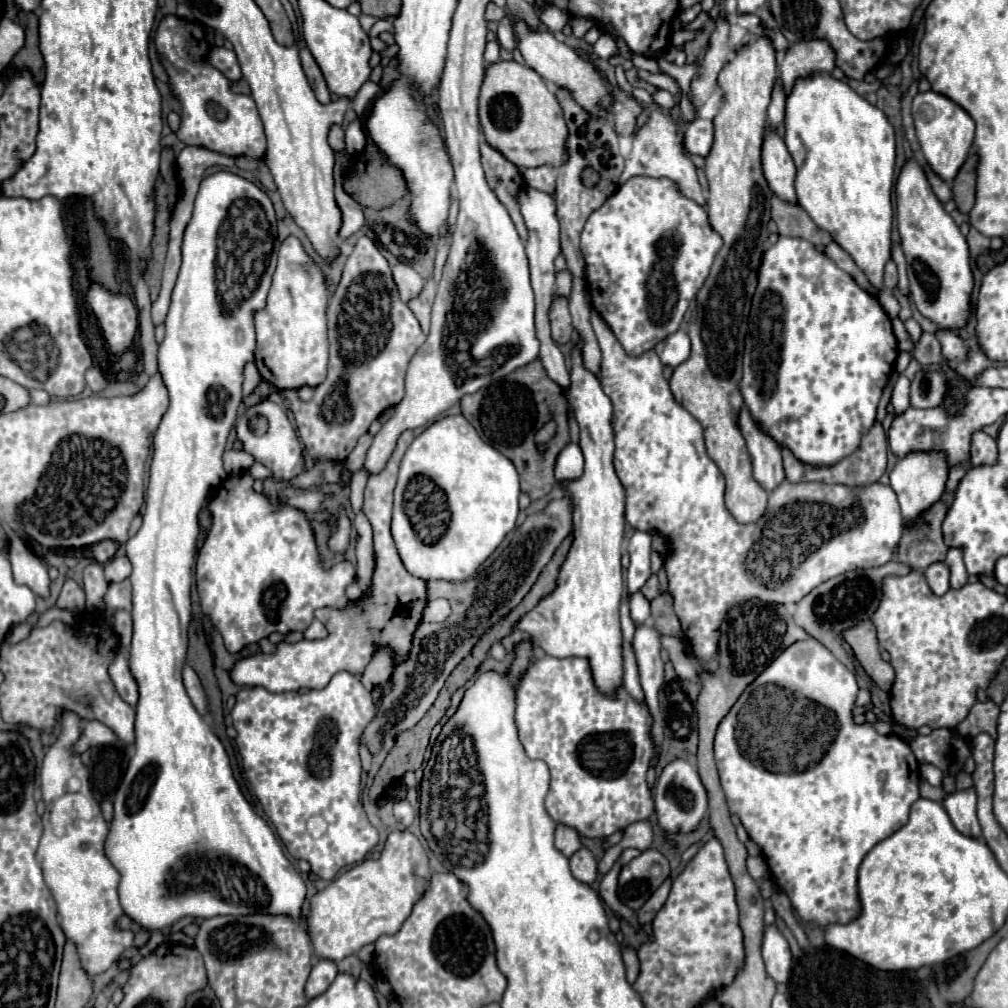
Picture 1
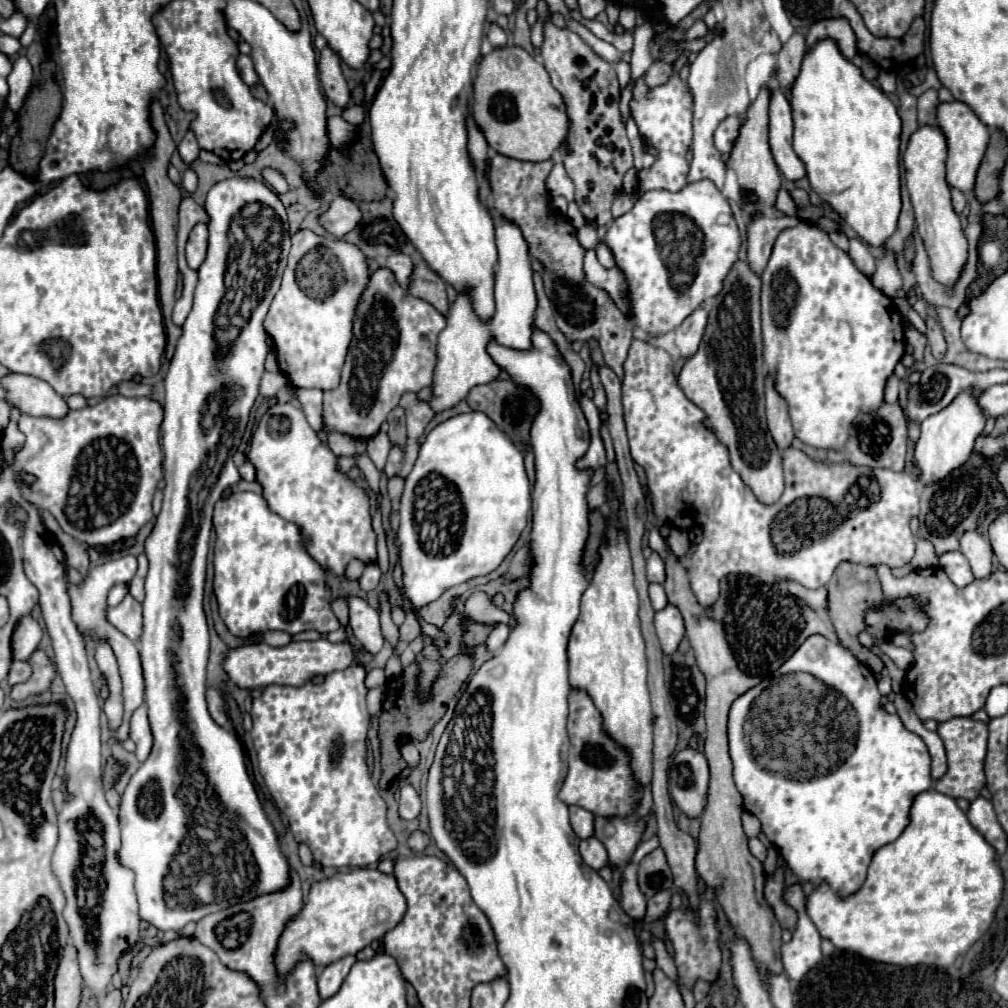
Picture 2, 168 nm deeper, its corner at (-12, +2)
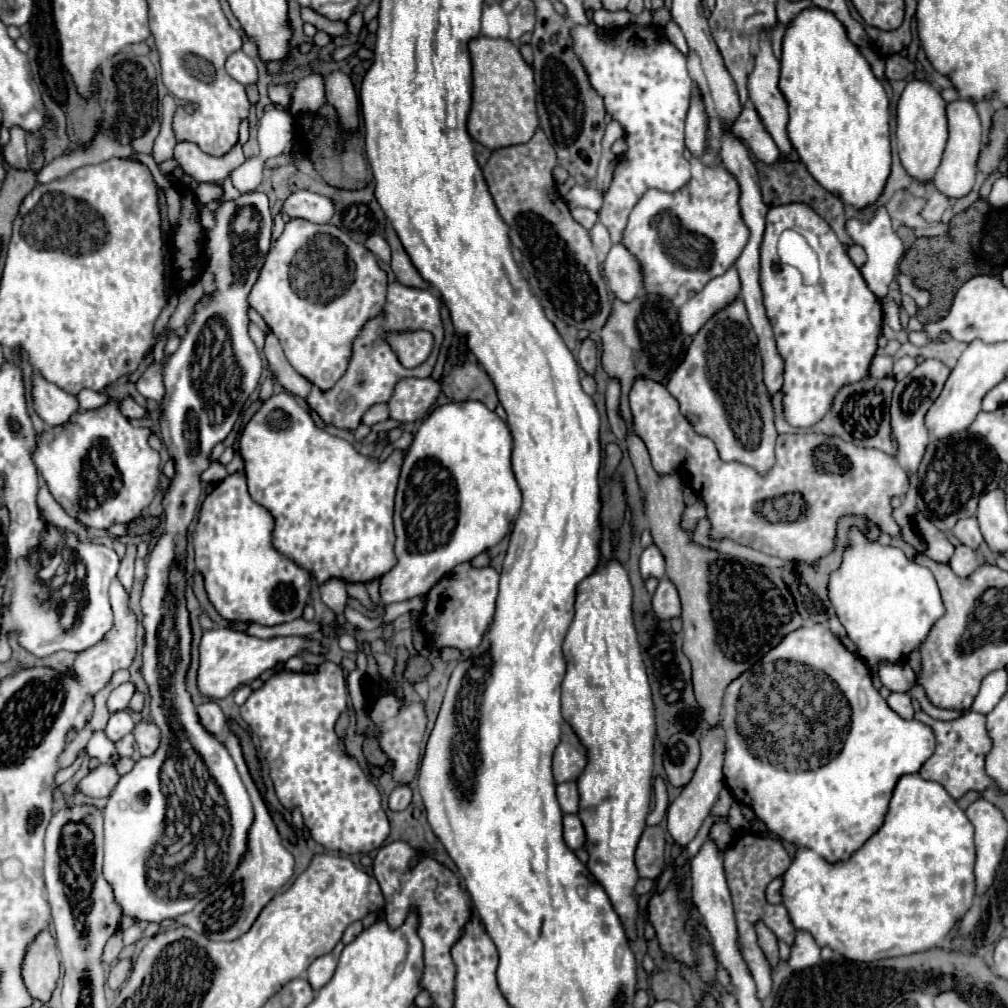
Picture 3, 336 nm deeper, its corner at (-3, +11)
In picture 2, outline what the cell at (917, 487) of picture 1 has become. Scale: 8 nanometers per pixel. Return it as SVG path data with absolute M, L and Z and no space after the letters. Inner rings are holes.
M975 389L961 391L953 399L953 405L947 405L941 413L927 417L921 423L921 437L915 445L915 461L923 471L919 483L925 485L925 481L937 481L937 477L947 477L953 469L957 469L957 465L963 465L971 457L975 437L985 429L985 423L987 423L987 415L977 403Z

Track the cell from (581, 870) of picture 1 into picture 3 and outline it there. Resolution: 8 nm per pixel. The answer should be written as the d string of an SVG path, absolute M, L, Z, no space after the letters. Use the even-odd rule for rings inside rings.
M564 816L564 840L568 848L580 850L586 844L586 832L578 816Z

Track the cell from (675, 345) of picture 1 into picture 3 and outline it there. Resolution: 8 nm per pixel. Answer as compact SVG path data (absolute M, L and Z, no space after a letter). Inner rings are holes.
M728 268L726 274L710 280L702 292L694 294L688 302L680 306L680 332L694 336L706 320L728 302L732 302L740 292L740 278L736 268Z

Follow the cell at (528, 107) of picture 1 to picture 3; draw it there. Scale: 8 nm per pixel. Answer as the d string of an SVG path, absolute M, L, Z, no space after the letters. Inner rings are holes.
M474 38L468 42L472 60L472 108L468 132L482 146L496 150L526 144L540 126L536 116L536 84L532 66L508 38Z

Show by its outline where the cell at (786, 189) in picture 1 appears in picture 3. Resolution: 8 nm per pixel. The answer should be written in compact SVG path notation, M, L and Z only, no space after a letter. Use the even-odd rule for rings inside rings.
M762 34L760 36L760 52L754 58L754 70L748 76L748 92L750 92L750 100L756 106L756 112L764 124L764 128L768 130L768 134L772 136L772 140L776 142L776 146L780 148L780 152L786 156L792 150L792 144L786 136L786 122L788 122L788 104L784 100L784 94L780 92L780 64L772 54L772 46L770 46L770 36Z

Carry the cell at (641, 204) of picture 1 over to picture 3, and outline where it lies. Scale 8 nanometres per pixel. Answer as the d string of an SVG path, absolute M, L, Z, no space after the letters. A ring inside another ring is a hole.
M722 166L704 168L702 180L690 180L676 192L648 190L628 216L622 244L636 256L646 294L674 300L680 288L700 292L712 278L722 276L748 242L748 228L738 208L738 184Z

